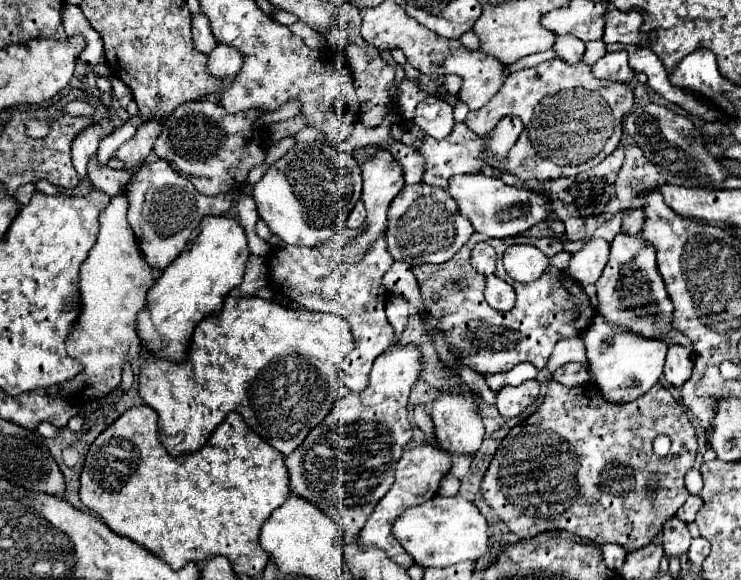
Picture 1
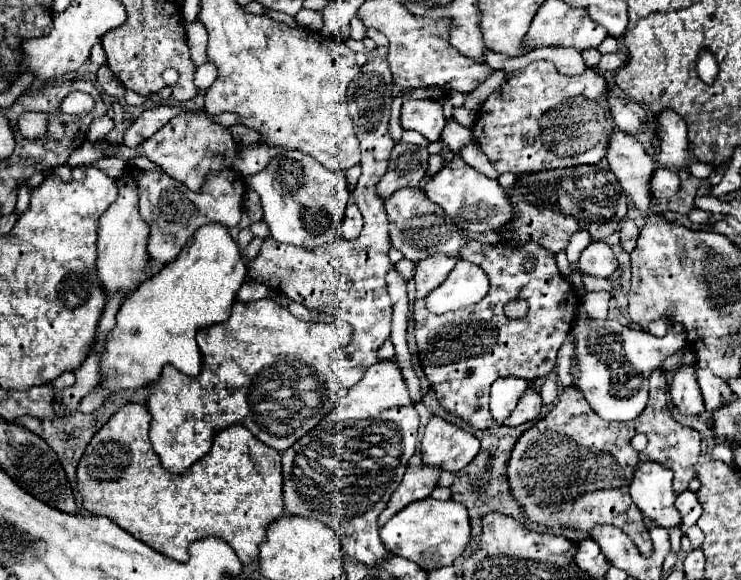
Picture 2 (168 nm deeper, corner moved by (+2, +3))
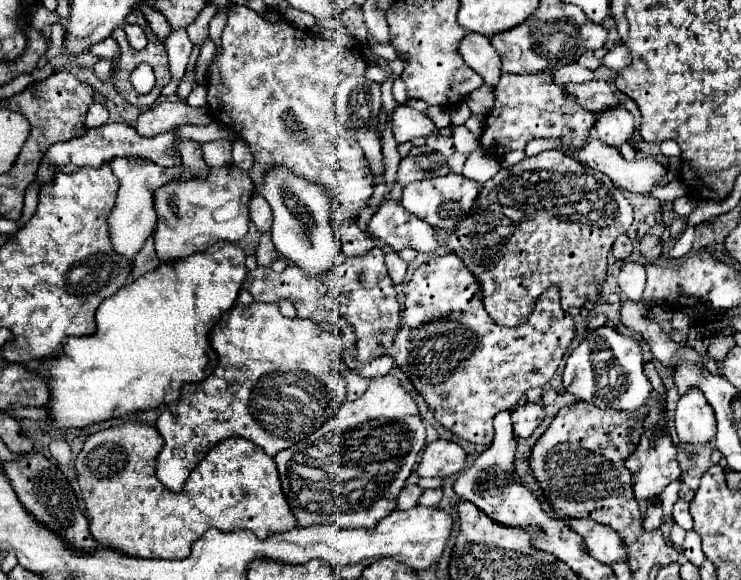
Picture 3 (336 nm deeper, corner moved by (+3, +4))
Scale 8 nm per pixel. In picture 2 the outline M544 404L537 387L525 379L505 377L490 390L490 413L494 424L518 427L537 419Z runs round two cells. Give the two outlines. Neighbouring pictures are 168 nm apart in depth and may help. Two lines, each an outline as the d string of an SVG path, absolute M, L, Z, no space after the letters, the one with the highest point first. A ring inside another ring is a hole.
M513 377L500 378L493 383L490 390L490 413L494 424L504 425L529 386L531 384L525 382L525 379Z
M533 385L529 386L523 396L519 398L519 402L515 406L510 417L504 421L504 425L518 427L521 424L527 423L527 421L529 422L537 419L543 405L537 387Z

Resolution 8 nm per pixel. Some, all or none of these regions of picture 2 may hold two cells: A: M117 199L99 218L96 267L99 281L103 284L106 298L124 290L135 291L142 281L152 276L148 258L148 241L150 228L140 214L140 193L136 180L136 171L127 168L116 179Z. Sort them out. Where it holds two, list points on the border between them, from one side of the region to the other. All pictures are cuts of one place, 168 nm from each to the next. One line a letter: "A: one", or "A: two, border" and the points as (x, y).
A: one

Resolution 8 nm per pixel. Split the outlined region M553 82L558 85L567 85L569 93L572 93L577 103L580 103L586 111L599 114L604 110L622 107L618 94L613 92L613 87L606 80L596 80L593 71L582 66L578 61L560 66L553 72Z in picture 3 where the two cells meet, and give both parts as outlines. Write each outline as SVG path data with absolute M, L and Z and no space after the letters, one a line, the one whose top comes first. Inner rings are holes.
M578 61L563 64L559 70L553 72L553 82L556 82L558 85L584 83L594 79L593 71L588 70Z
M594 79L584 83L571 83L567 85L567 89L586 111L597 115L604 110L622 107L618 94L613 92L612 85L606 80Z

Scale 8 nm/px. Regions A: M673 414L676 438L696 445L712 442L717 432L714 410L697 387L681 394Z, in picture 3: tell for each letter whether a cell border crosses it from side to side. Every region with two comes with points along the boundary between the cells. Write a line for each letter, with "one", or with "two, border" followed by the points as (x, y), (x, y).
A: one

